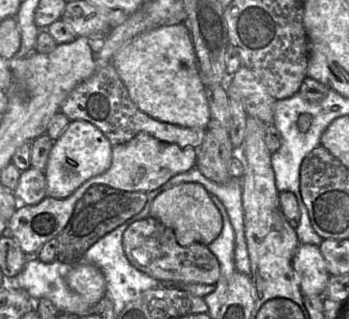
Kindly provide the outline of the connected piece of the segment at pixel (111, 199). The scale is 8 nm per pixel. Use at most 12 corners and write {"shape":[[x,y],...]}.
{"shape":[[90,187],[56,238],[56,260],[76,263],[140,213],[147,193]]}

